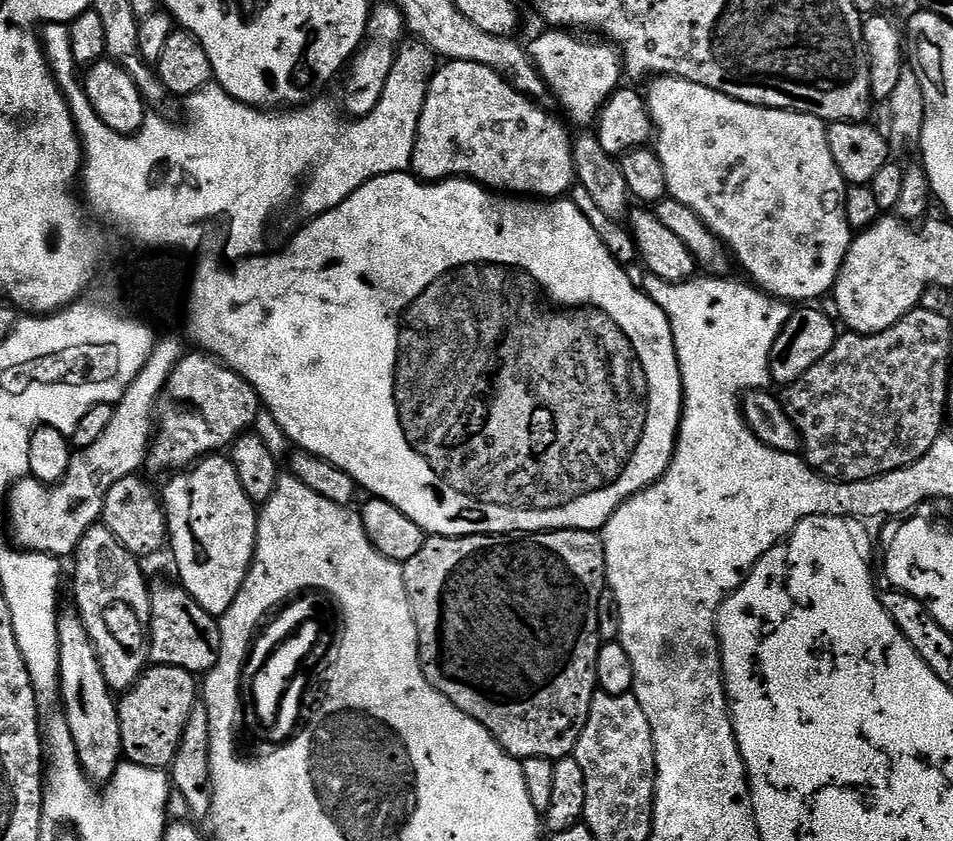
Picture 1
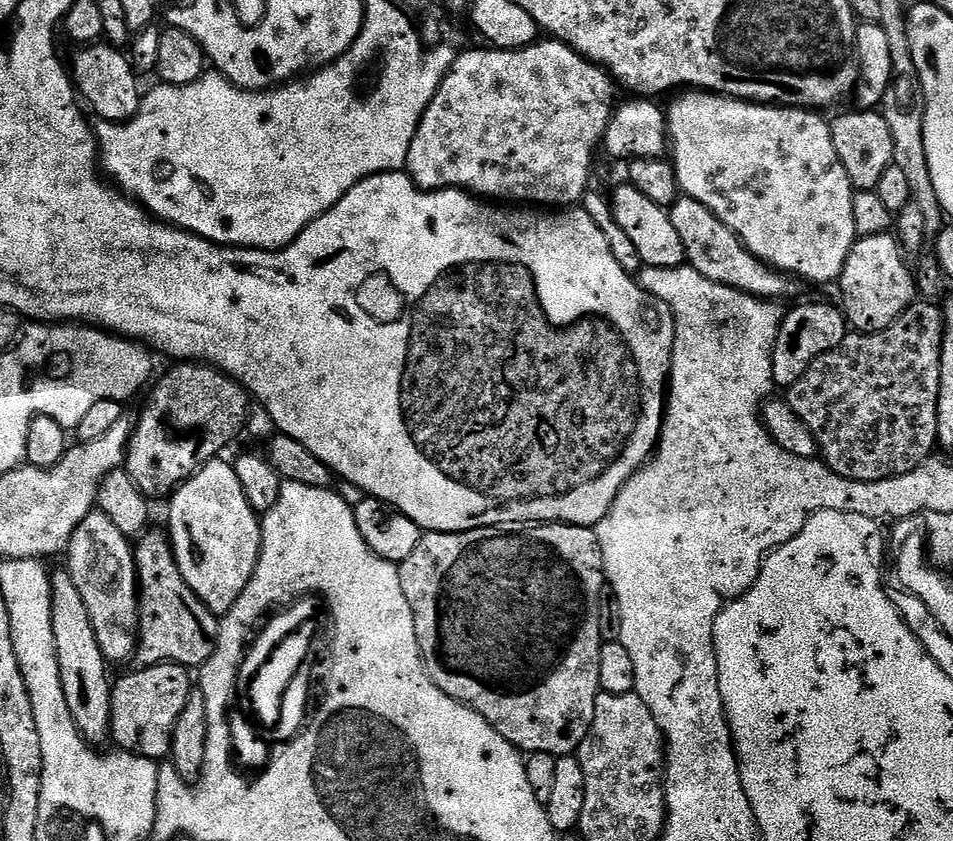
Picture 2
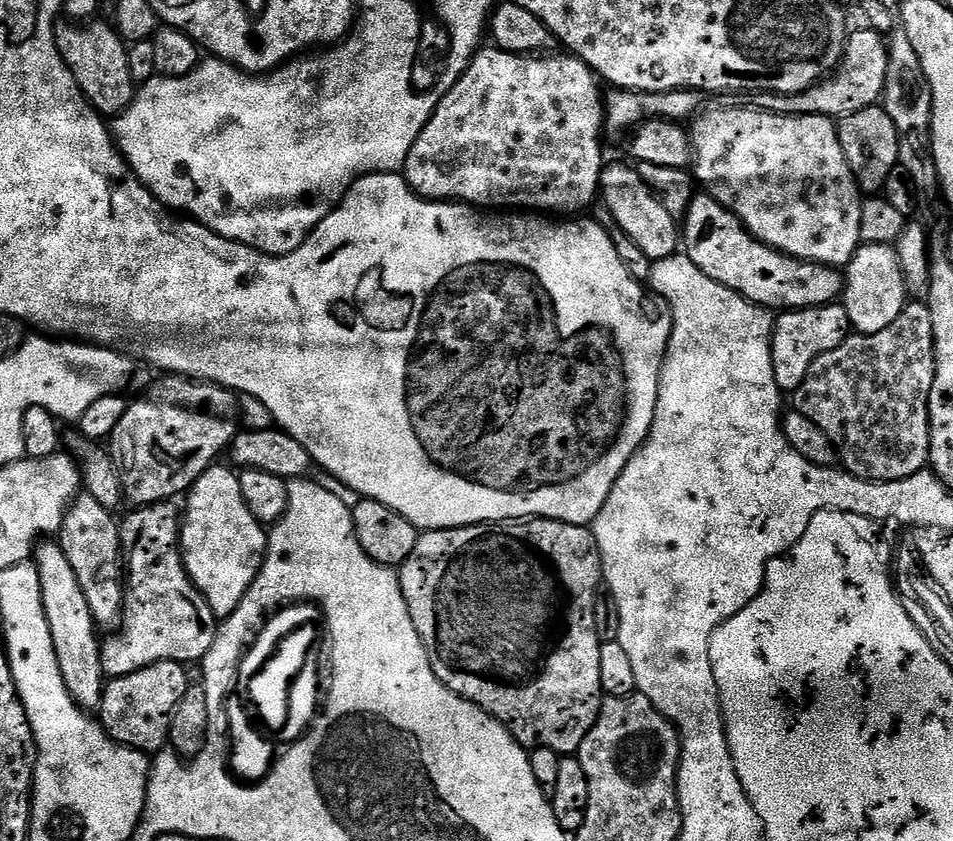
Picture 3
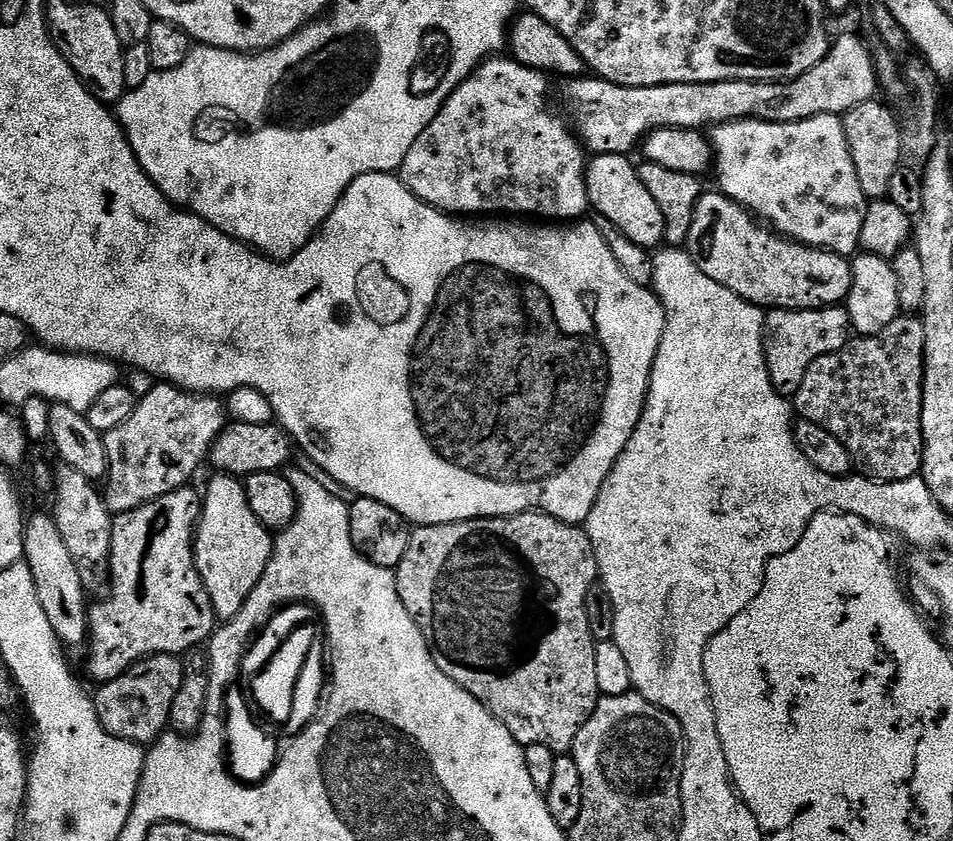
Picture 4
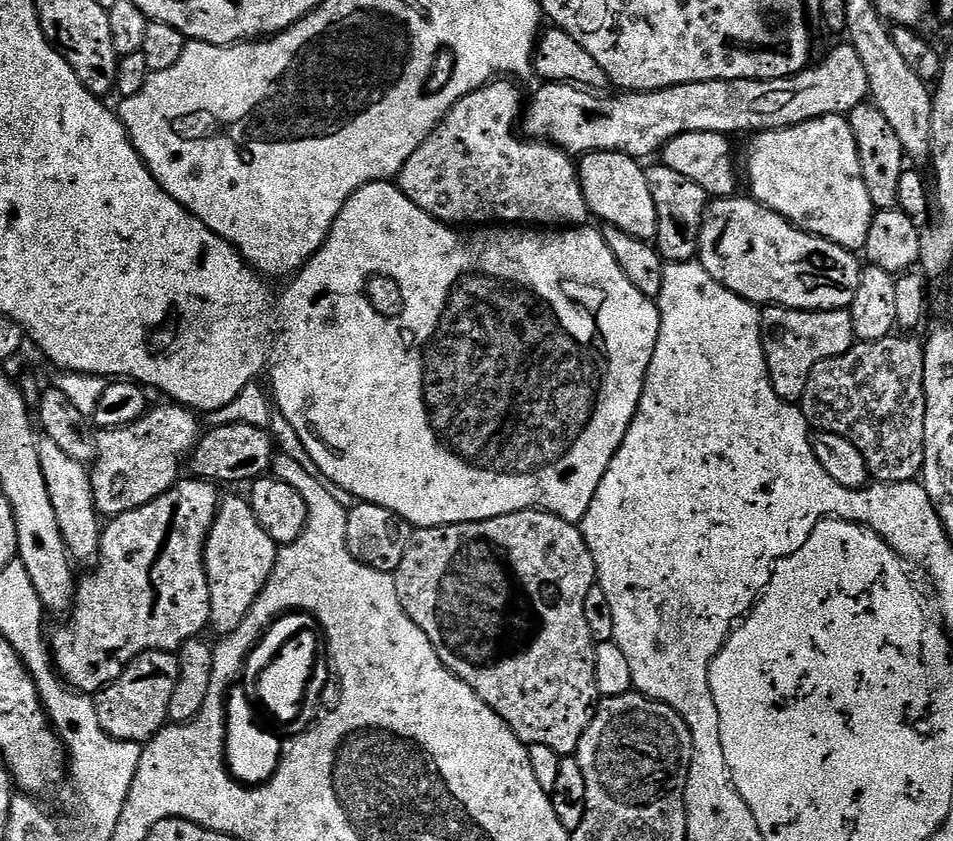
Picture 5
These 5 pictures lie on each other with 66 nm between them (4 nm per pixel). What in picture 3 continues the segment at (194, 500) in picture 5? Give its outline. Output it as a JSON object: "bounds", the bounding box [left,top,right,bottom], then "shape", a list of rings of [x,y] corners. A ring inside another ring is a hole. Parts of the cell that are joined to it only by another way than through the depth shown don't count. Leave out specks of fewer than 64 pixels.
{"bounds":[100,502,218,677],"shape":[[[172,502],[153,504],[132,510],[120,524],[122,559],[126,565],[124,585],[124,615],[120,618],[118,630],[111,633],[109,640],[103,641],[100,661],[105,677],[134,674],[134,670],[150,666],[154,662],[173,660],[179,664],[191,665],[191,660],[203,661],[204,655],[214,646],[218,621],[210,610],[206,598],[194,586],[184,568],[184,557],[180,555],[181,513]]]}

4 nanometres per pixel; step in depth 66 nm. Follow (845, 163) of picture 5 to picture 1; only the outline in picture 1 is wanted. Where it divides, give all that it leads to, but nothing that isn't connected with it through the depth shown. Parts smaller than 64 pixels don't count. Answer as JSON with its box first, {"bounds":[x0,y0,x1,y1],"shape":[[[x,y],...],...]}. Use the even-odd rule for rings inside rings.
{"bounds":[646,76,854,302],"shape":[[[662,76],[651,81],[646,91],[648,113],[652,115],[654,129],[654,151],[666,174],[668,196],[688,206],[694,215],[700,217],[703,224],[719,238],[729,253],[748,271],[753,285],[777,300],[789,302],[816,302],[819,296],[833,291],[836,279],[842,270],[842,262],[846,258],[849,246],[854,239],[854,229],[846,222],[846,194],[849,184],[842,178],[842,170],[834,162],[830,154],[830,146],[826,142],[828,124],[805,112],[787,112],[781,108],[763,108],[757,104],[747,104],[741,100],[730,98],[718,90],[710,90],[706,86],[698,86],[689,80],[679,80],[676,76]]]}

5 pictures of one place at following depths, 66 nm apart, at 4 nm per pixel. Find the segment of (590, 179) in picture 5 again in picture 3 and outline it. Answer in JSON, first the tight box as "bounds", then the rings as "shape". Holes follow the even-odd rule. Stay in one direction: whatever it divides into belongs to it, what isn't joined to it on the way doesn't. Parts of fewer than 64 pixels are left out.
{"bounds":[599,163,682,262],"shape":[[[609,163],[600,174],[599,199],[614,214],[614,222],[630,234],[630,238],[640,249],[646,258],[653,262],[662,258],[670,258],[677,255],[682,244],[682,232],[678,227],[677,217],[670,215],[666,211],[666,206],[642,182],[642,178],[636,172],[635,167],[627,168],[624,164]]]}

